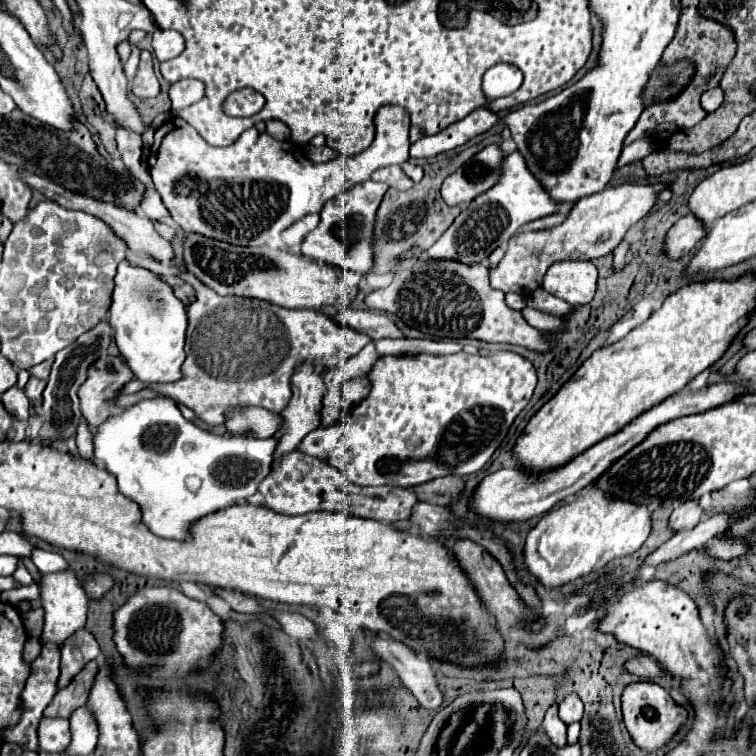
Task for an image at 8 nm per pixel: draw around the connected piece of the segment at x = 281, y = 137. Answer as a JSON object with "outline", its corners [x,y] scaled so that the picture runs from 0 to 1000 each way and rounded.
{"outline":[[[354,160],[354,163],[352,163],[352,173],[354,173],[362,184],[368,184],[368,187],[381,187],[381,184],[384,184],[384,171],[381,171],[381,165],[373,163],[373,160]]]}

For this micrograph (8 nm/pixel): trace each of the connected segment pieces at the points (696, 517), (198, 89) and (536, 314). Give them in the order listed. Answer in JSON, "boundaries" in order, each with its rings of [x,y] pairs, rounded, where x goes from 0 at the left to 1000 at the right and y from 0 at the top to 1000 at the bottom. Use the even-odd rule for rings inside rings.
{"boundaries":[[[[907,663],[907,665],[899,665],[889,681],[886,681],[886,689],[884,689],[884,697],[897,705],[902,700],[915,700],[918,694],[926,692],[926,684],[929,684],[929,673],[918,665],[918,663]]],[[[241,104],[225,115],[225,131],[228,131],[228,147],[246,144],[249,139],[265,134],[270,128],[270,115],[259,104]]],[[[693,406],[690,409],[690,417],[693,422],[714,435],[714,438],[722,438],[722,440],[735,440],[743,435],[743,419],[738,417],[725,417],[725,414],[717,414],[717,411],[709,411],[709,409],[701,409],[701,406]]]]}

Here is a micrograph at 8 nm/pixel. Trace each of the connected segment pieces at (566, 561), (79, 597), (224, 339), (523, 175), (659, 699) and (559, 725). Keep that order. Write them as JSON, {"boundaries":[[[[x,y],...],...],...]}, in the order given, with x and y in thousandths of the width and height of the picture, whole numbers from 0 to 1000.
{"boundaries":[[[[780,647],[772,660],[725,676],[698,705],[693,750],[722,779],[751,774],[788,758],[807,742],[831,737],[849,724],[860,705],[860,676],[831,663],[804,660],[794,647]]],[[[85,753],[82,758],[53,758],[48,774],[53,776],[56,806],[61,808],[56,848],[69,848],[74,853],[82,853],[101,832],[114,827],[114,811],[116,811],[114,782],[108,779],[108,771],[95,753]]],[[[251,366],[249,372],[259,382],[259,398],[249,406],[249,425],[265,425],[265,467],[259,467],[259,462],[249,462],[246,478],[241,483],[241,504],[198,509],[198,515],[251,538],[275,562],[294,562],[296,544],[307,536],[339,536],[370,546],[384,530],[384,496],[394,480],[415,478],[418,483],[437,488],[442,470],[455,470],[463,475],[492,451],[481,440],[474,440],[463,433],[450,433],[437,419],[415,409],[378,409],[341,396],[307,390],[294,393],[265,374],[259,366]]],[[[680,200],[667,208],[664,229],[659,231],[656,245],[651,245],[648,253],[632,258],[563,335],[571,343],[608,343],[611,348],[643,345],[646,337],[656,327],[667,324],[693,295],[728,284],[738,276],[743,276],[743,271],[733,269],[725,261],[712,237],[698,226],[693,208],[685,200]]],[[[868,903],[831,906],[823,917],[823,943],[825,943],[825,956],[839,985],[854,996],[870,993],[878,985],[884,985],[894,975],[897,962],[902,962],[910,954],[910,940],[902,933],[897,933],[886,922],[886,917]]],[[[730,933],[730,935],[722,940],[720,956],[717,956],[717,967],[722,970],[722,975],[728,975],[728,980],[730,980],[735,988],[743,988],[743,985],[751,985],[749,964],[751,964],[751,959],[738,948],[738,933]]]]}

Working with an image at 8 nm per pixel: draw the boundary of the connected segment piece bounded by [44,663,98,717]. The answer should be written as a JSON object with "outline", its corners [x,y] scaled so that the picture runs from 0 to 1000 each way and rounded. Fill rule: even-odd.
{"outline":[[[130,877],[111,880],[108,890],[103,890],[103,896],[95,896],[93,906],[87,906],[71,919],[66,933],[58,938],[58,946],[61,948],[93,948],[93,943],[98,943],[103,933],[114,930],[127,888],[130,888]]]}

